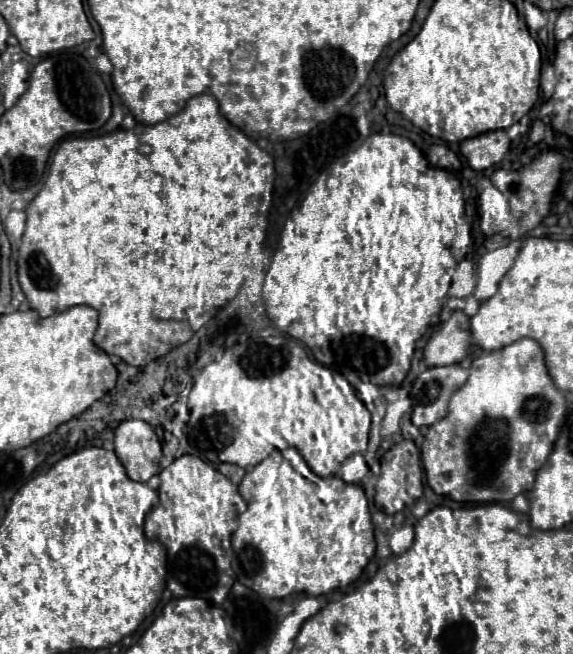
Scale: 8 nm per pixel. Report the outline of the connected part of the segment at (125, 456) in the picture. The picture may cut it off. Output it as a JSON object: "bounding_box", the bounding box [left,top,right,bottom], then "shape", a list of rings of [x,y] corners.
{"bounding_box":[114,421,162,481],"shape":[[[122,421],[114,435],[114,451],[134,481],[148,481],[160,473],[162,445],[154,429],[142,421]]]}

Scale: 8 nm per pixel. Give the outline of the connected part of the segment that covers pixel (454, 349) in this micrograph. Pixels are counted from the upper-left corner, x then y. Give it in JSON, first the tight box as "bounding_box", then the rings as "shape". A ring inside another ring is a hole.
{"bounding_box":[424,311,470,367],"shape":[[[454,311],[452,317],[442,323],[424,347],[424,361],[428,367],[442,367],[460,363],[470,345],[470,317],[462,311]]]}

